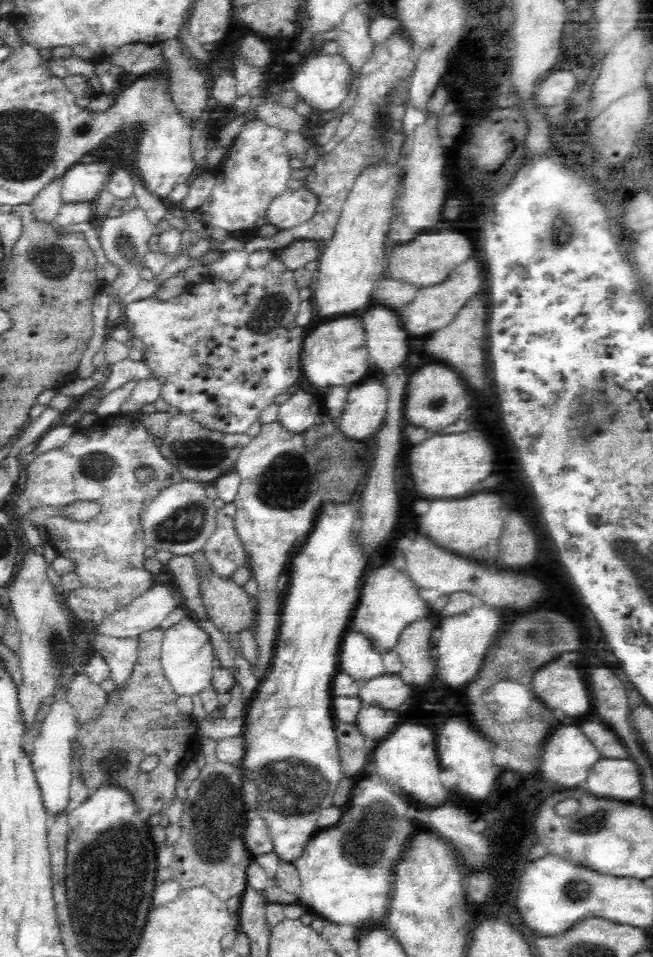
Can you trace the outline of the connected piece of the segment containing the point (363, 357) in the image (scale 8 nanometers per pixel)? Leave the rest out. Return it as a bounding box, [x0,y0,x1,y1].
[301,318,368,386]

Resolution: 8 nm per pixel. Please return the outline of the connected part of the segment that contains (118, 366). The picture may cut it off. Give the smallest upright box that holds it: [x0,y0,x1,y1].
[98,358,151,400]

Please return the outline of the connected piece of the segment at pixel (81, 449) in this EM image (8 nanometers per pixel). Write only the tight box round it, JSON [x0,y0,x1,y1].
[14,412,183,624]

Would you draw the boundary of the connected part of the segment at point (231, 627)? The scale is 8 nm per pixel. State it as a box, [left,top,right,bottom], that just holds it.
[197,566,255,634]

